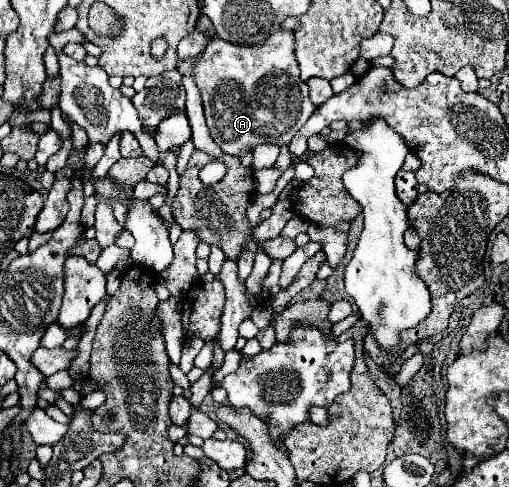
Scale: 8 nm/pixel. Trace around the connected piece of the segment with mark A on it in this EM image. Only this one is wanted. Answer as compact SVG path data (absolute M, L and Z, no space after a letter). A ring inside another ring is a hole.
M284 28L254 46L238 46L214 38L200 56L178 62L178 72L194 78L202 94L210 134L230 156L244 156L258 144L290 144L292 136L306 124L316 108L308 98L308 86L298 74L294 32ZM268 96L272 96L270 106L266 106Z

